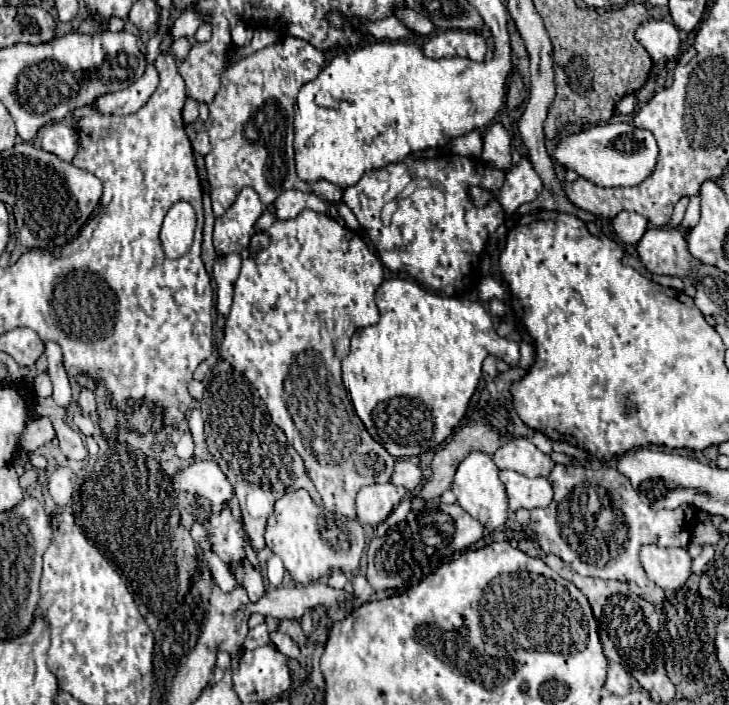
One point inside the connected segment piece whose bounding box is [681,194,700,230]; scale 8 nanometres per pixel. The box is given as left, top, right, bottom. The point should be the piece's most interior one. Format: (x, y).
(692, 215)

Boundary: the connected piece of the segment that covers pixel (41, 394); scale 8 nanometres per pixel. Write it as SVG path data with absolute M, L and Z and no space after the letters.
M47 372L37 374L37 378L31 384L31 390L37 398L49 398L53 394L53 386L51 386L51 378L47 376Z

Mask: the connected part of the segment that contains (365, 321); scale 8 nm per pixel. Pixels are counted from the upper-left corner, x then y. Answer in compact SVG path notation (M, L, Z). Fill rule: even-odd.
M303 210L297 218L293 220L277 220L269 230L267 230L267 236L269 236L269 246L267 248L261 248L257 252L253 252L247 260L243 260L243 266L241 266L241 274L235 282L235 296L233 296L233 306L231 306L231 312L229 316L225 318L225 338L221 342L221 356L223 360L227 360L235 370L243 372L247 376L247 380L251 382L251 386L255 386L255 390L259 392L261 400L265 402L267 410L269 410L269 416L273 418L273 422L285 432L289 444L297 450L297 454L303 458L303 464L305 464L305 470L307 470L307 476L311 478L311 482L315 484L321 500L323 500L323 506L331 512L339 512L341 516L345 518L355 518L355 496L357 492L363 488L363 486L371 486L371 484L385 484L385 482L391 482L391 476L393 476L393 468L395 468L395 458L381 446L377 444L369 432L365 430L363 422L357 418L349 398L347 398L347 392L343 388L343 382L341 382L341 360L343 356L349 354L349 340L351 336L355 334L355 330L359 328L365 328L365 326L371 326L371 324L377 324L379 322L379 310L375 306L375 290L377 286L383 282L383 264L381 260L367 248L367 244L361 240L361 236L357 236L353 230L341 226L337 220L333 220L331 216L327 214L317 214L313 210Z

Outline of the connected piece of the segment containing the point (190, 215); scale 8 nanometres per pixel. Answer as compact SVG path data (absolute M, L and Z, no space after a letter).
M177 202L165 216L161 242L167 258L179 258L189 250L195 232L195 210L189 202Z

